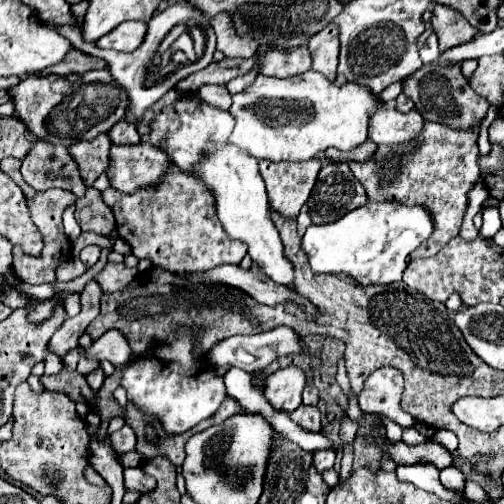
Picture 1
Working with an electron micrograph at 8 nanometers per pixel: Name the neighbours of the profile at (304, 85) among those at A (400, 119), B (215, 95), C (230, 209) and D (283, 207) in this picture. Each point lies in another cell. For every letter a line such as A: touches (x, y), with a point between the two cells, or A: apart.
A: touches (368, 120)
B: touches (231, 101)
C: touches (237, 145)
D: touches (286, 160)

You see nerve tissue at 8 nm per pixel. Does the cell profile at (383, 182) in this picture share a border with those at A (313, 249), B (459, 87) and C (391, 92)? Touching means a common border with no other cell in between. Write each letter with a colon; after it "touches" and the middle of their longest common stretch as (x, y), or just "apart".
A: touches (410, 206)
B: touches (450, 126)
C: apart

